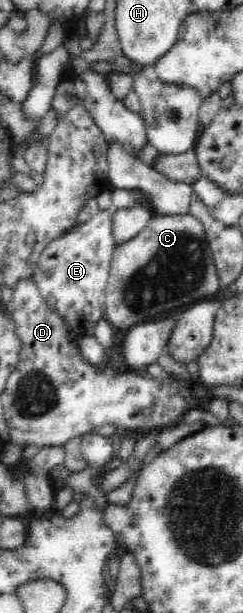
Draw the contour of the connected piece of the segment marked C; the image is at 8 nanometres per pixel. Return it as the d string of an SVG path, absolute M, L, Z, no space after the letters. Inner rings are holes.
M189 212L179 215L154 215L141 232L117 246L114 251L105 290L105 319L117 329L169 318L176 321L185 310L189 310L201 300L215 297L219 290L223 288L219 285L214 255L201 222Z

